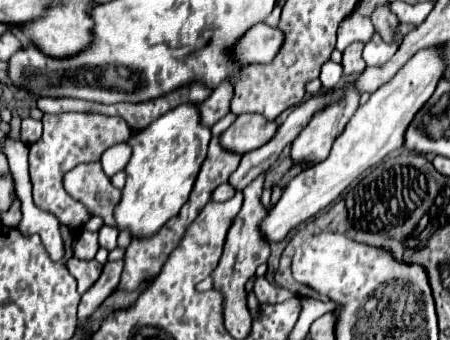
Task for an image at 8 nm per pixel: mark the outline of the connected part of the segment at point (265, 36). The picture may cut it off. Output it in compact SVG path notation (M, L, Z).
M261 22L249 28L249 32L245 32L245 36L237 40L237 44L233 44L233 52L229 54L231 60L237 64L251 64L251 62L269 64L273 56L279 52L281 44L283 44L281 30Z

